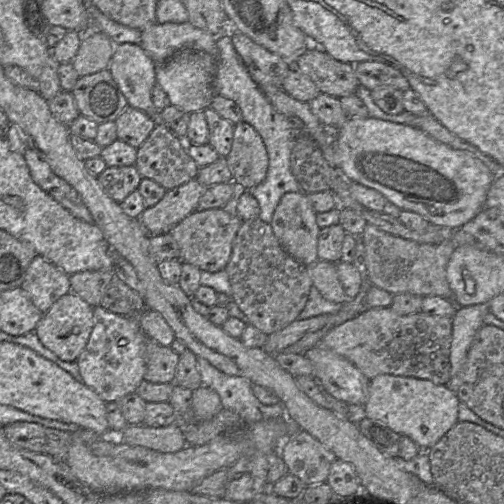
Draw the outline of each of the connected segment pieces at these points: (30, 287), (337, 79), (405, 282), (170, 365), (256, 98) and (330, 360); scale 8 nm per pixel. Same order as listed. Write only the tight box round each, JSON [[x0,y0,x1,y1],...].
[[20,255,70,313],[292,46,360,98],[360,224,456,300],[144,339,179,383],[214,32,305,223],[304,345,370,405]]

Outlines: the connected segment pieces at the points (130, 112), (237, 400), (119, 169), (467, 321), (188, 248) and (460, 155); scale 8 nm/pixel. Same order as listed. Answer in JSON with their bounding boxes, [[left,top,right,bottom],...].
[[114,106,158,148],[197,357,286,424],[97,165,142,203],[450,304,489,377],[169,208,242,272],[338,118,496,229]]

